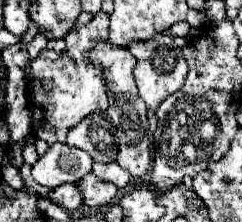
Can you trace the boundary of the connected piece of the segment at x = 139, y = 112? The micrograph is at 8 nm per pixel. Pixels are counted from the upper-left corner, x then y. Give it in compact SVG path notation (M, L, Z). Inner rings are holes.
M109 43L95 45L91 53L91 61L105 67L105 83L109 87L109 109L107 115L115 123L117 129L117 141L119 141L119 155L117 163L127 169L133 177L145 177L151 169L153 157L151 157L151 139L149 139L149 119L145 101L141 101L135 81L133 81L133 69L135 69L135 57L125 47L115 47Z

